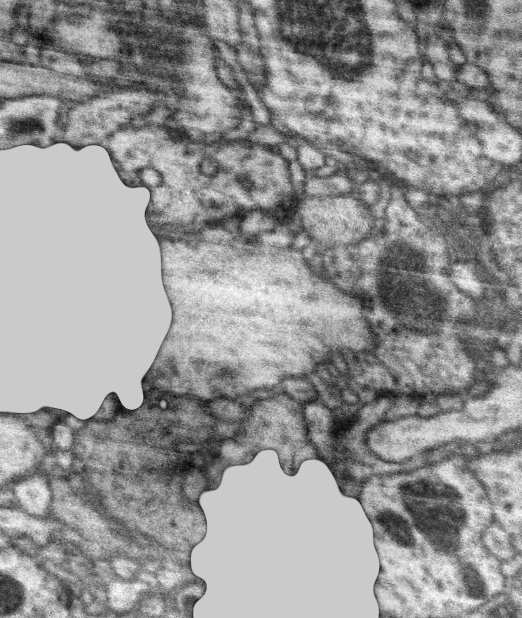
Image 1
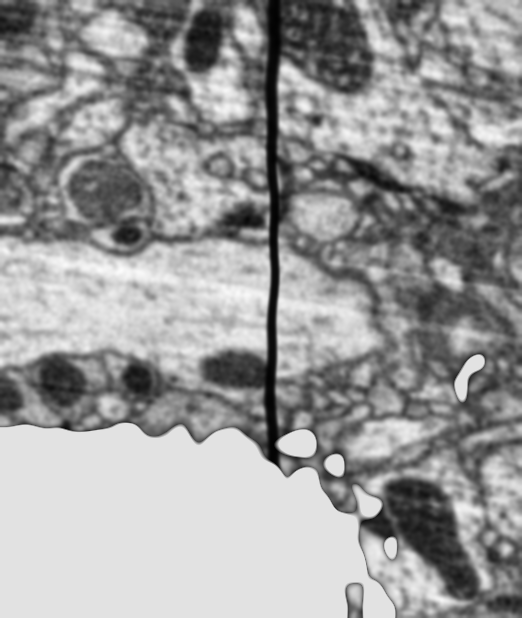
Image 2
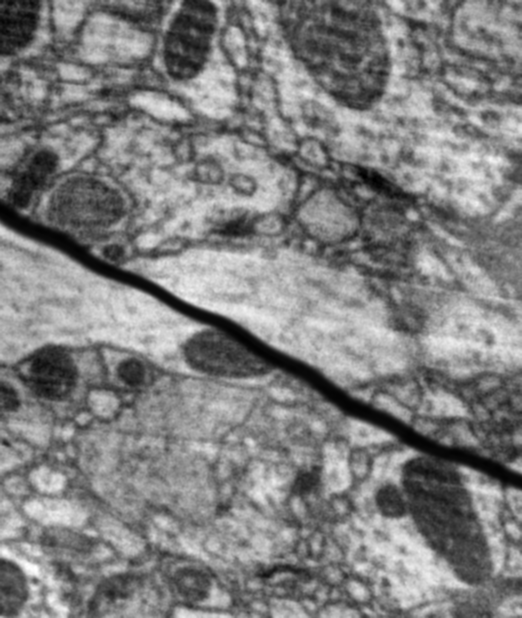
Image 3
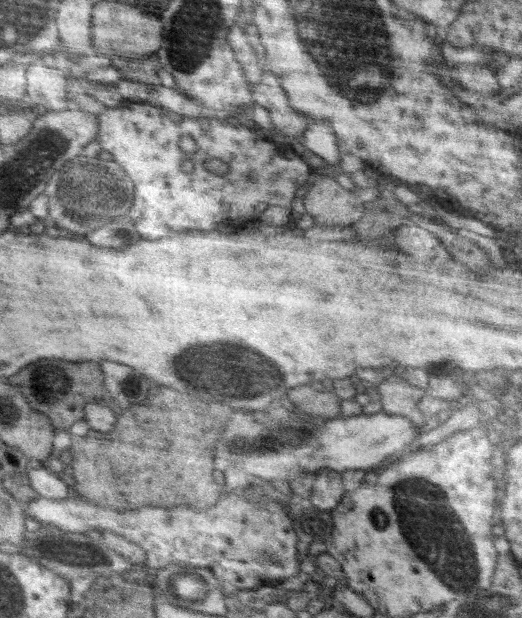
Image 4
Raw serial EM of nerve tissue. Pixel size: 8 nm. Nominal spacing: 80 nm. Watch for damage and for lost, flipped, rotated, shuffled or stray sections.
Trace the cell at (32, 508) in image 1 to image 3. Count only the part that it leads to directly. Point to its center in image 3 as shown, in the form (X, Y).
(45, 481)

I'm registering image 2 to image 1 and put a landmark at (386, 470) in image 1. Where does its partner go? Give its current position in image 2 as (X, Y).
(374, 471)

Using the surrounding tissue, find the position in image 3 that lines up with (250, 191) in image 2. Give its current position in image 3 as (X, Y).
(235, 198)

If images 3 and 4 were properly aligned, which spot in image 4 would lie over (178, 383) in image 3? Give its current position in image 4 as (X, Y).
(171, 398)

